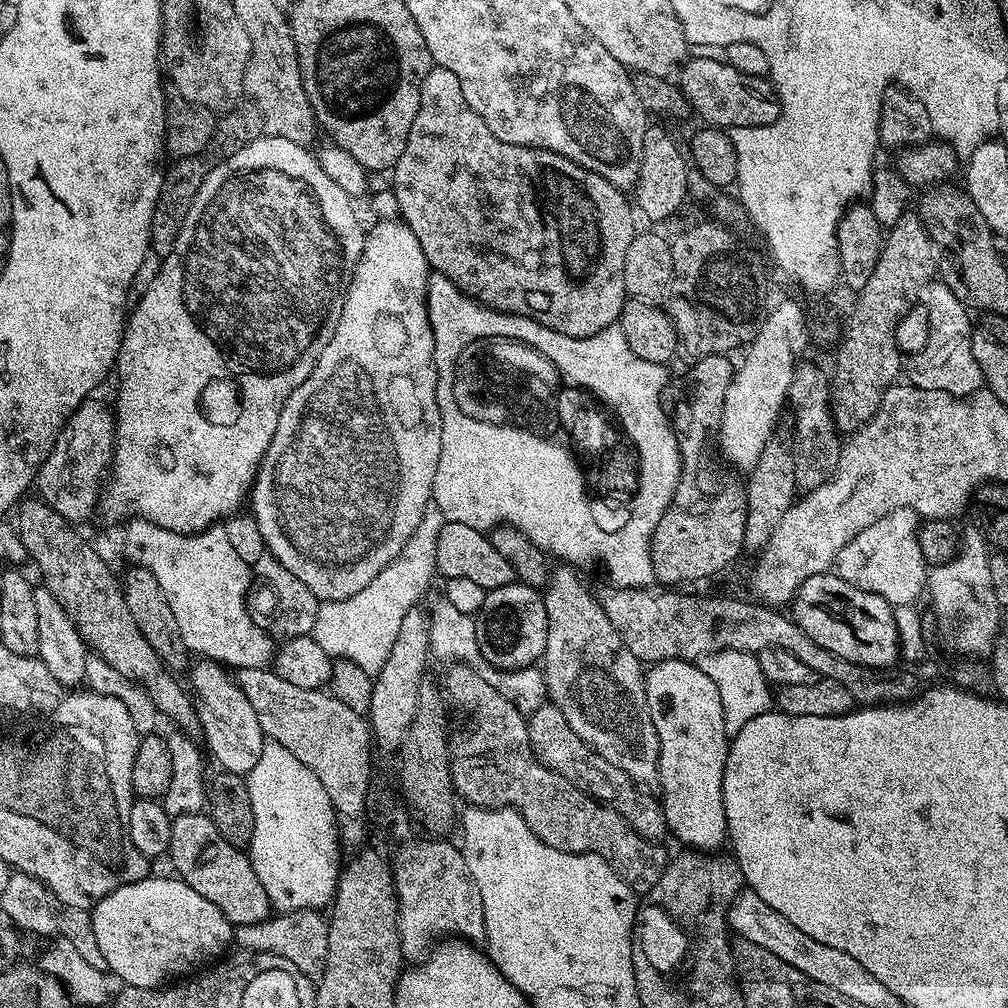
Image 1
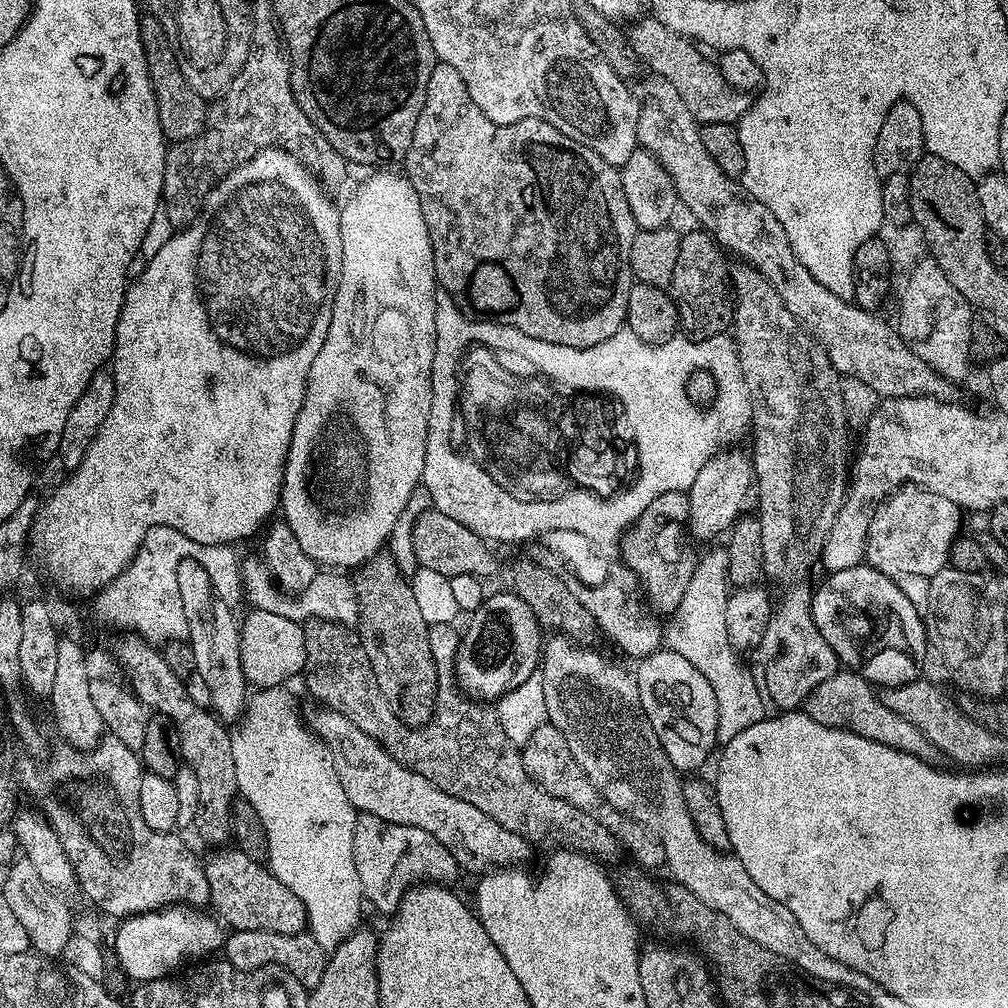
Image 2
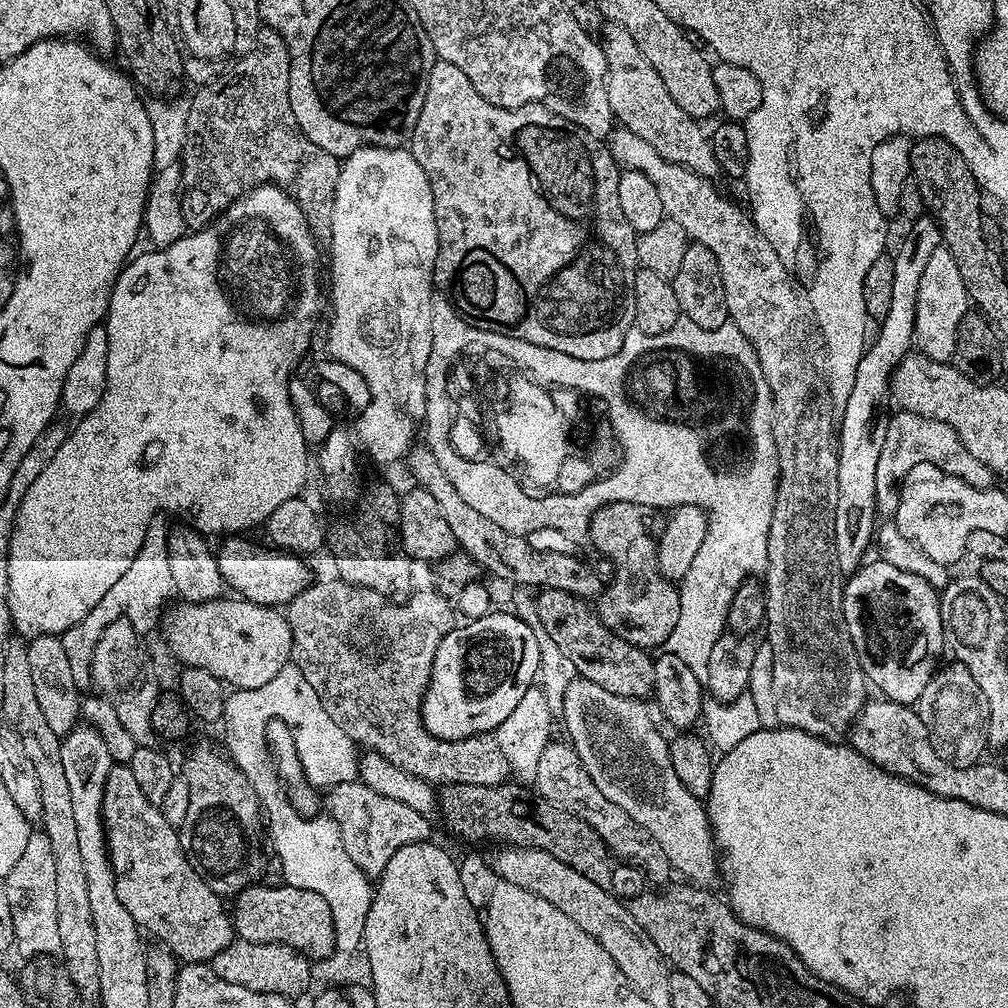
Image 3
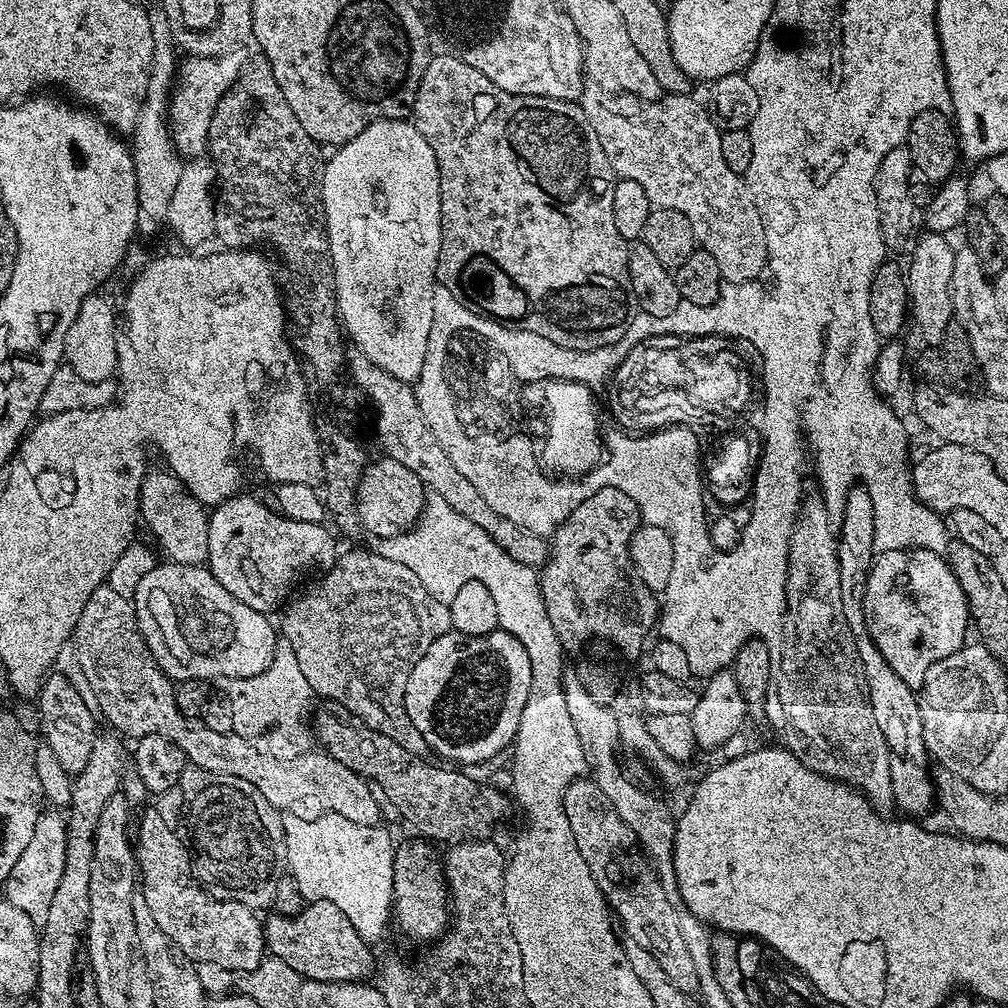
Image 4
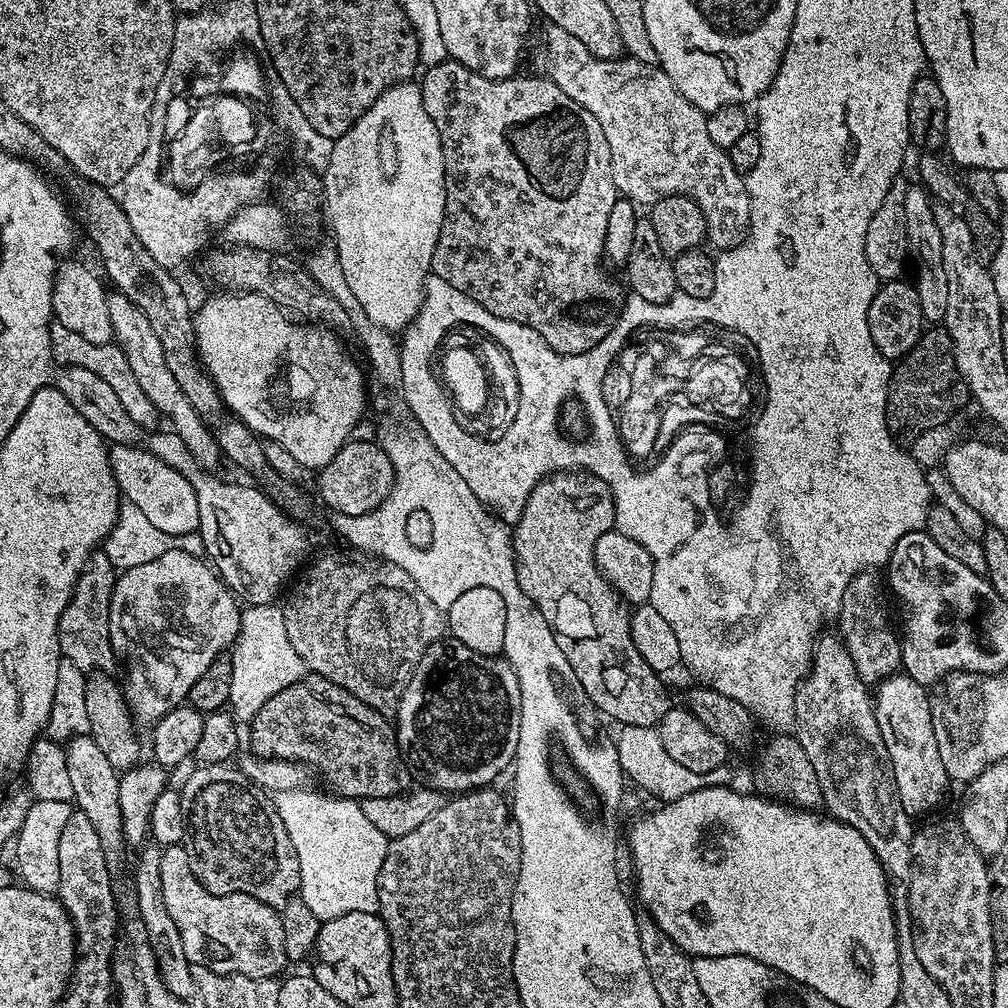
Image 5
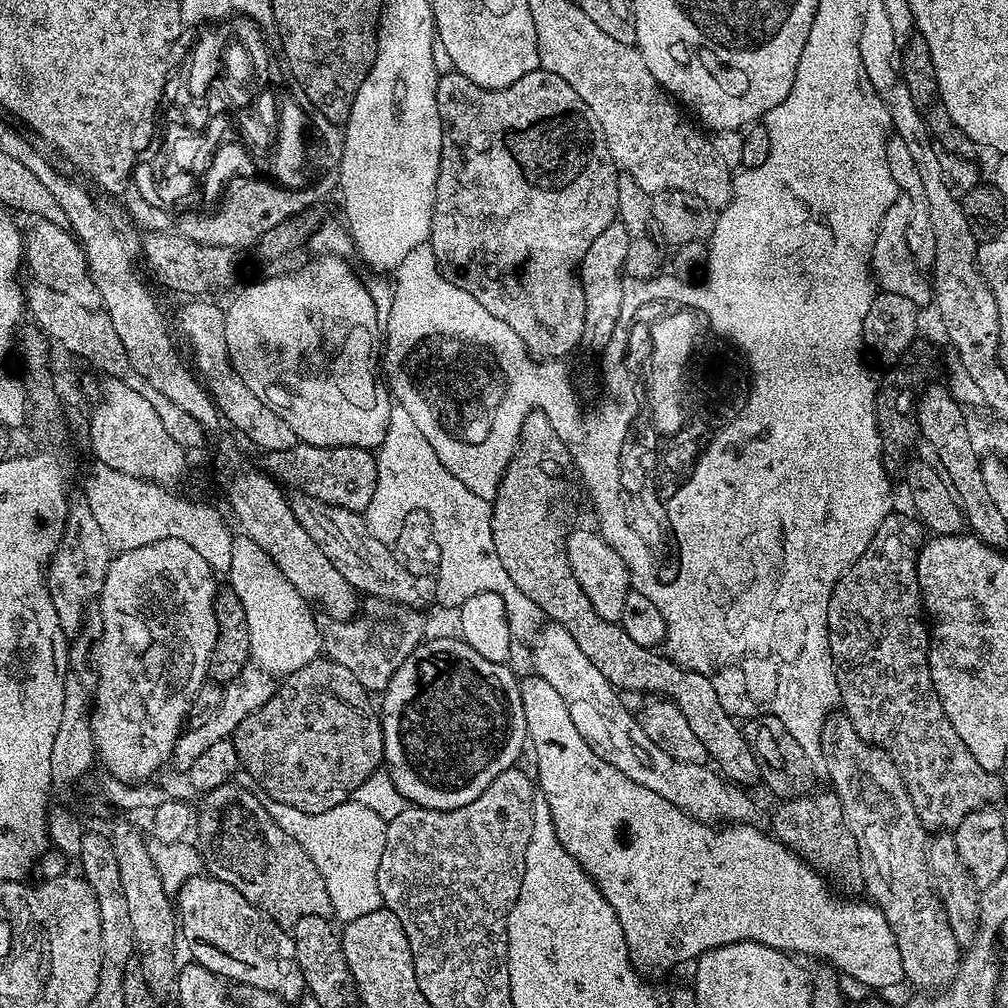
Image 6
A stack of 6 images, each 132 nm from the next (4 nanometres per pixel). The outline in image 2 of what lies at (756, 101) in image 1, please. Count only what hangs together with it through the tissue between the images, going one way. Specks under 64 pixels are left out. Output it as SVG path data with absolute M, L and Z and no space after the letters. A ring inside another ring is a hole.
M640 18L627 29L628 41L632 49L640 57L645 65L648 64L653 73L661 76L674 90L678 90L682 102L686 102L686 110L700 124L723 124L740 123L746 114L746 110L752 105L753 97L747 92L738 90L722 78L719 63L715 59L708 59L698 52L695 43L687 36L681 36L679 32L662 26L662 22L655 18ZM637 23L637 24L636 24ZM636 24L636 25L635 25Z

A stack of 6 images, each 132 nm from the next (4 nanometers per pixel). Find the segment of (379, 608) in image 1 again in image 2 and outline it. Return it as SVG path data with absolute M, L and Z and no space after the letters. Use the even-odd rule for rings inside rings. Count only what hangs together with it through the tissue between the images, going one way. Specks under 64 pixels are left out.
M260 558L255 560L241 559L241 586L243 588L243 599L252 603L253 609L261 608L270 614L282 614L289 616L291 620L297 622L311 622L311 621L332 621L337 625L343 625L348 622L348 608L357 608L356 600L348 600L348 591L354 587L353 581L348 580L347 575L341 574L336 570L320 570L317 571L313 581L302 589L292 601L287 604L284 601L285 593L278 587L276 580L273 579L269 572L267 565L264 564Z

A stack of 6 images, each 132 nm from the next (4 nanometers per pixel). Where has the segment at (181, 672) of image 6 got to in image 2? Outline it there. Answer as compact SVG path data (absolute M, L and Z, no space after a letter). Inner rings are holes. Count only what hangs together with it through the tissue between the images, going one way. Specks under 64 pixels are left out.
M261 608L249 611L249 616L239 625L240 662L244 679L257 689L278 688L301 675L306 662L305 629L289 616L270 614Z

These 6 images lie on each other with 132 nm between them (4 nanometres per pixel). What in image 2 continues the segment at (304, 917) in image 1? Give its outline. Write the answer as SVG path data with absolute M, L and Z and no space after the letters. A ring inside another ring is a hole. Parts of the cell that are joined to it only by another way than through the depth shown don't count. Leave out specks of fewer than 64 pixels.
M232 930L223 937L223 959L227 960L238 970L253 972L255 968L264 968L267 964L276 964L288 973L293 981L311 990L318 986L324 973L326 963L326 949L318 946L314 938L307 931L296 934L274 934L266 930Z

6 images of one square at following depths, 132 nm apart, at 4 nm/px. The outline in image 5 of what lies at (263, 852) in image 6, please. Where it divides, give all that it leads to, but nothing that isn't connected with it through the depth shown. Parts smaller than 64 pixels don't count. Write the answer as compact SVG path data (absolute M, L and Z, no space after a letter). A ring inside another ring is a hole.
M200 766L197 772L179 789L184 807L184 826L187 832L188 865L204 889L215 896L246 894L280 910L299 889L300 871L294 846L284 829L270 815L269 809L260 805L257 793L251 787L244 788L246 780L239 771L227 772L224 766Z

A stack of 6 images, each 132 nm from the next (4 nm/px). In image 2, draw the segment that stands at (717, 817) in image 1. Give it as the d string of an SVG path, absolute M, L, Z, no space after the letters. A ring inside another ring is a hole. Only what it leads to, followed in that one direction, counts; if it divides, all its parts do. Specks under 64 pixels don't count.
M678 650L655 652L637 664L640 665L634 668L634 675L638 698L646 718L650 718L650 726L654 726L654 734L658 734L658 742L662 742L662 750L666 750L666 758L670 758L677 773L695 773L692 771L707 762L712 747L714 752L718 744L718 698L714 698L714 689L702 670L694 670Z

